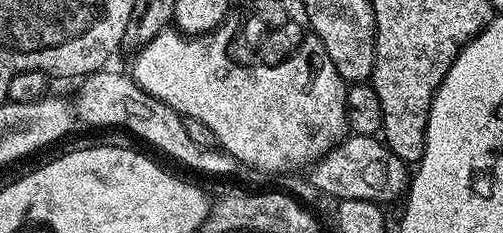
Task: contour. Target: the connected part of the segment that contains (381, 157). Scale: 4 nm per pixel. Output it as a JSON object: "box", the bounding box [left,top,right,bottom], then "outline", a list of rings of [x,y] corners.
{"box":[307,134,411,205],"outline":[[[346,134],[322,159],[308,168],[307,178],[315,189],[335,200],[358,199],[388,205],[406,194],[411,178],[410,168],[391,153],[380,138],[371,135]]]}

